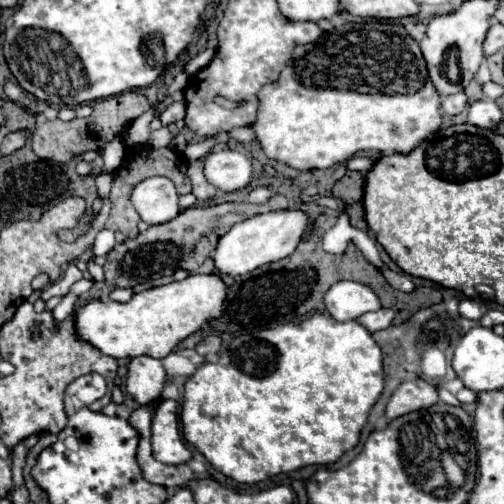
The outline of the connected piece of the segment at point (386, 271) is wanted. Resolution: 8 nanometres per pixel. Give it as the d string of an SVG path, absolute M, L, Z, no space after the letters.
M386 264L380 268L380 272L382 272L382 276L390 282L392 288L402 290L402 292L412 292L412 290L414 290L414 282L412 282L412 278L410 278L408 274L394 272L394 270L390 270Z

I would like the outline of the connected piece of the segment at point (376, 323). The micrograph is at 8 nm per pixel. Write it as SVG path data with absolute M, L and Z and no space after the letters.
M380 308L376 312L368 312L364 316L358 318L358 322L368 330L368 332L376 332L376 330L384 330L392 324L394 312L390 308Z

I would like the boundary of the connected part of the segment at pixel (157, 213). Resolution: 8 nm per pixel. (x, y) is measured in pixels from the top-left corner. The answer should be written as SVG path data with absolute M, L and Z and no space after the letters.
M164 176L142 180L132 192L132 204L140 218L150 226L164 224L180 214L176 188L172 180Z

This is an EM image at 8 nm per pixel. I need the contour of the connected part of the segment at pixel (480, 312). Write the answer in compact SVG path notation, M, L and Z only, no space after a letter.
M464 298L464 300L460 302L458 310L460 310L460 314L462 314L464 318L470 318L470 320L480 320L480 318L488 312L488 308L484 306L484 302L472 300L472 298Z

